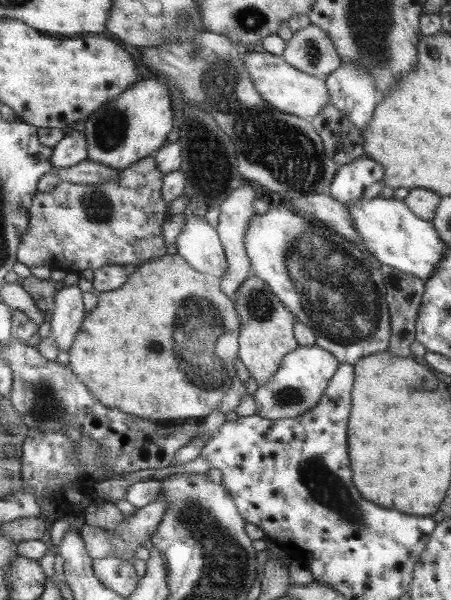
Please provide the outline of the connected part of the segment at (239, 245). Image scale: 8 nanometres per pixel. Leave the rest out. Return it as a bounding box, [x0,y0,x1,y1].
[217,182,265,299]

